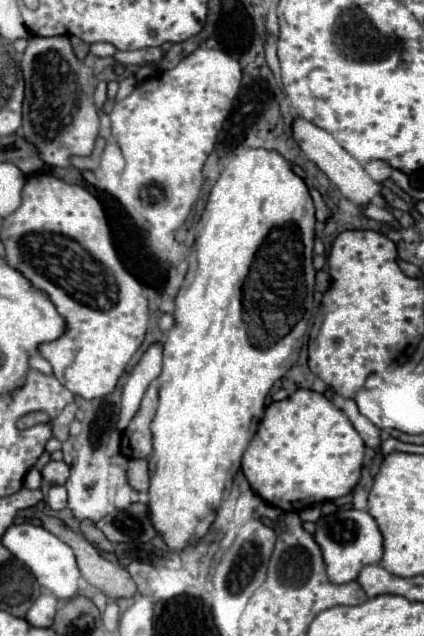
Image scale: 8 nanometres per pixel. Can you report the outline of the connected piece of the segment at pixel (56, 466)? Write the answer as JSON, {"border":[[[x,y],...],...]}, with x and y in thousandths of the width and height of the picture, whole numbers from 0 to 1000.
{"border":[[[118,725],[104,737],[99,737],[99,753],[118,763],[151,763],[160,753],[160,731],[151,725]]]}

